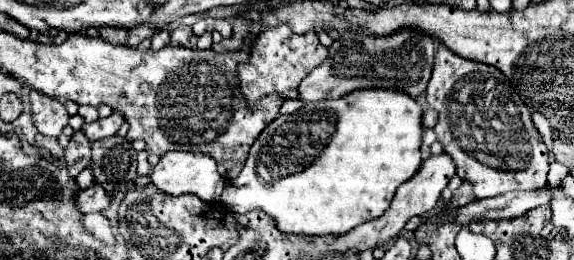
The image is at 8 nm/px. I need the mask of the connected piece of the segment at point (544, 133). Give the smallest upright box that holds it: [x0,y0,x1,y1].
[531,111,553,151]

